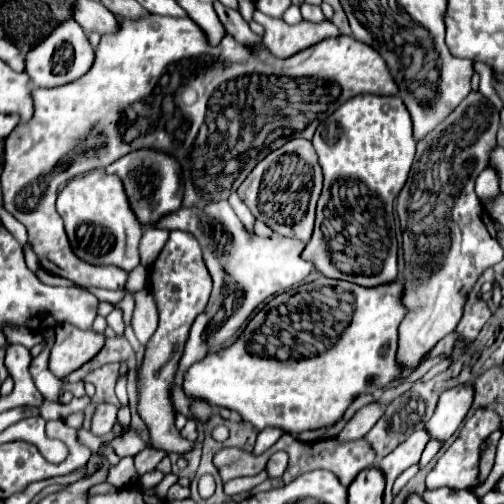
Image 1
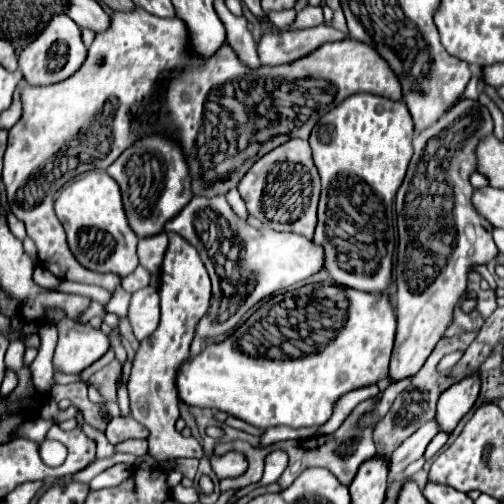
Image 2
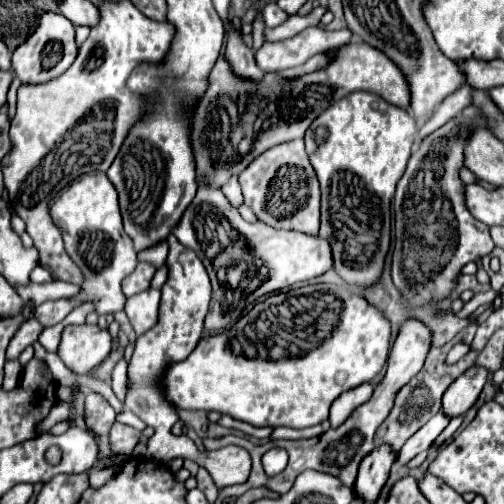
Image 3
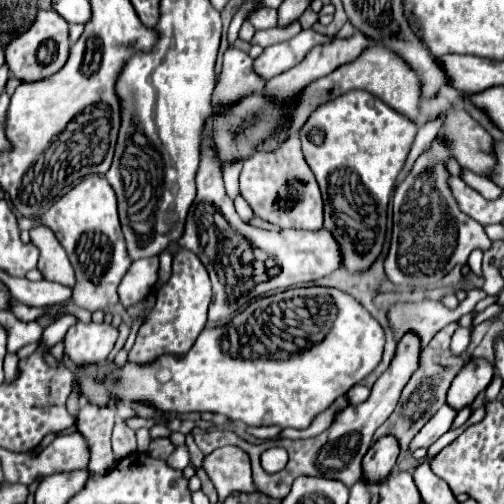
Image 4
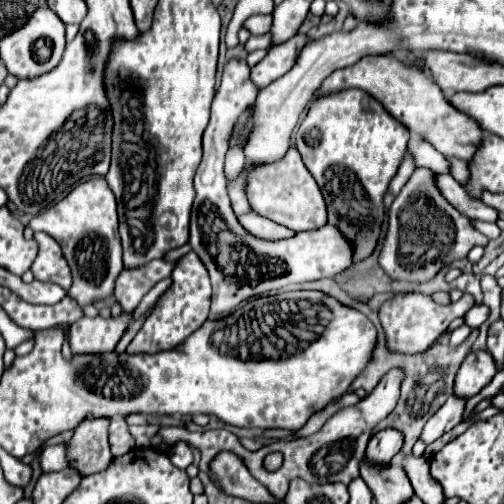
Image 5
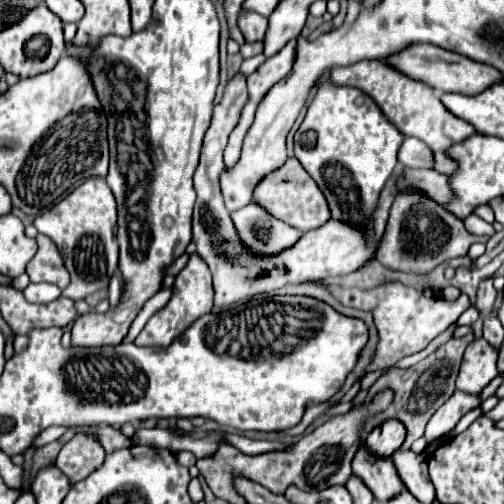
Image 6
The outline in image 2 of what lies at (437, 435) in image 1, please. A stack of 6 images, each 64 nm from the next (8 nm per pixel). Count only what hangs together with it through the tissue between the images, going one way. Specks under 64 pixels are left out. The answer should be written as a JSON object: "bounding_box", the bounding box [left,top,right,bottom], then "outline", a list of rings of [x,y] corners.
{"bounding_box":[434,374,480,434],"outline":[[[476,374],[476,376],[468,376],[468,380],[458,382],[440,394],[438,410],[434,418],[440,432],[450,434],[458,426],[458,422],[474,406],[478,392],[480,392],[480,376]]]}

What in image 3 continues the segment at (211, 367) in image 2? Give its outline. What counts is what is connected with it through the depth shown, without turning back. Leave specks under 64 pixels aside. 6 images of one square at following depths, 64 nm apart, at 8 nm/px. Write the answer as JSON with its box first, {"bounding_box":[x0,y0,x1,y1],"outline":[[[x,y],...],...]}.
{"bounding_box":[164,290,392,428],"outline":[[[348,290],[340,292],[340,296],[344,296],[340,322],[336,326],[328,326],[334,328],[332,332],[316,332],[316,328],[306,332],[306,340],[300,340],[298,346],[298,350],[308,350],[304,356],[288,356],[280,360],[246,358],[242,354],[234,354],[230,348],[234,330],[206,336],[198,342],[192,356],[168,368],[168,376],[164,378],[168,398],[178,408],[216,410],[252,426],[308,428],[316,422],[328,420],[330,404],[342,392],[370,382],[380,374],[390,352],[392,336],[392,324],[386,314],[372,306],[364,296]]]}

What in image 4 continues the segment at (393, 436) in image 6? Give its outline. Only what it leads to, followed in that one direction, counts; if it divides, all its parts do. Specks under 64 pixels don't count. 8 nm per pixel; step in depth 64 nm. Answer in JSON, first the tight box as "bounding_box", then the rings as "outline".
{"bounding_box":[362,436,400,484],"outline":[[[384,436],[380,442],[374,442],[372,448],[366,452],[362,460],[362,470],[364,470],[364,480],[366,484],[380,484],[384,478],[388,478],[392,466],[396,464],[396,458],[400,454],[400,448],[396,440]]]}

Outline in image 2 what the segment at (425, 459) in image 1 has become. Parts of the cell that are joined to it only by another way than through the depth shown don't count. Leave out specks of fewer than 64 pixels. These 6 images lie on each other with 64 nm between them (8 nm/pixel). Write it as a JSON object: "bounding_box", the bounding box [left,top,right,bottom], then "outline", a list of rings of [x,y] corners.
{"bounding_box":[424,432,448,460],"outline":[[[438,432],[434,438],[432,438],[432,442],[428,444],[428,448],[426,448],[426,452],[424,452],[424,458],[428,460],[430,456],[434,456],[444,444],[446,444],[446,440],[448,440],[448,434],[444,434],[444,432]]]}

